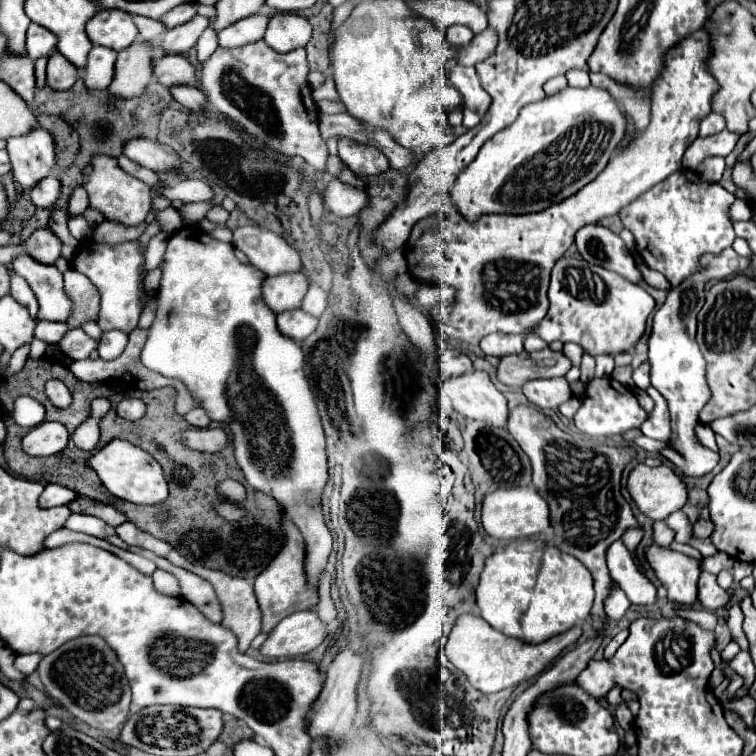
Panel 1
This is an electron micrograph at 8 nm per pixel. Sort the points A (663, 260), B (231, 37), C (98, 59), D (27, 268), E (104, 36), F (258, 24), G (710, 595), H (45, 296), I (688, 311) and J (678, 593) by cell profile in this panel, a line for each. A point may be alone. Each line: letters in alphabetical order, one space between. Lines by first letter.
A
B F
C
D H
E
G
I
J

